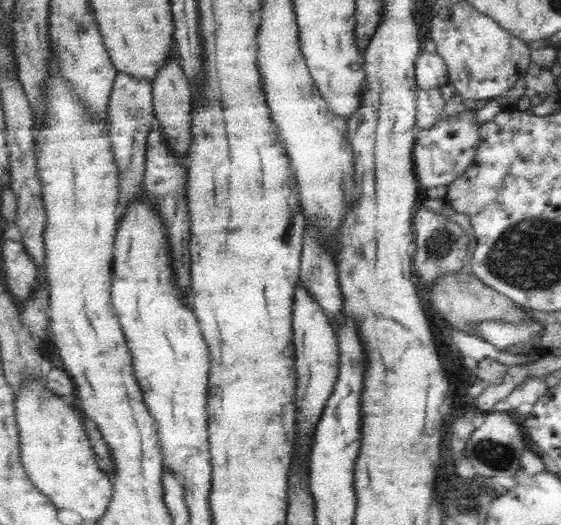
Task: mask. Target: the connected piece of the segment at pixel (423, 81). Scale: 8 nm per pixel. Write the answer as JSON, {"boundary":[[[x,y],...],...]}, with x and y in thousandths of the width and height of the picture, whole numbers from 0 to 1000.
{"boundary":[[[752,97],[743,112],[743,156],[752,170],[793,171],[802,158],[800,128],[793,112],[779,99]]]}

